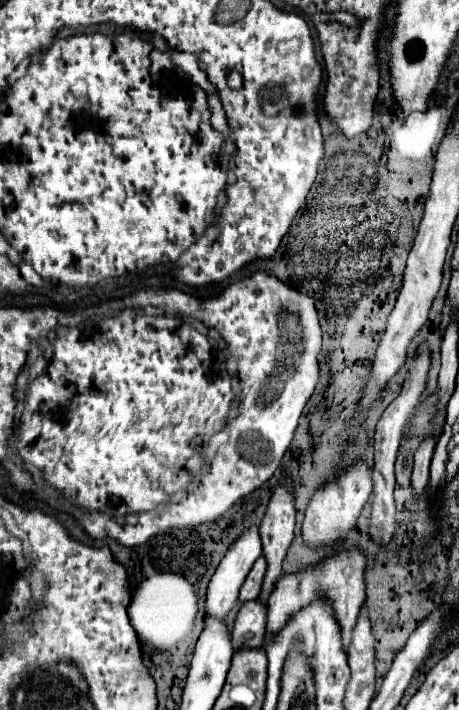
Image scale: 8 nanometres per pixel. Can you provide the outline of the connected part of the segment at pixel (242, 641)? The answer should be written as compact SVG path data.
M252 600L250 604L242 604L234 630L232 630L232 646L234 652L242 648L262 648L264 642L264 626L266 624L266 608Z

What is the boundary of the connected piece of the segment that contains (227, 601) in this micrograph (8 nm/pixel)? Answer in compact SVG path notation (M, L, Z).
M252 526L232 544L232 548L226 552L220 566L216 568L216 572L210 580L210 586L208 586L208 594L206 594L206 614L204 614L204 618L226 620L228 612L232 610L232 606L238 600L238 590L242 586L242 580L246 580L246 572L250 572L254 560L260 558L260 554L262 554L262 540L260 540L258 528Z

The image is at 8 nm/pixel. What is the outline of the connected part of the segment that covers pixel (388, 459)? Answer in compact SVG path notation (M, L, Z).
M420 344L418 348L418 358L416 364L412 368L412 372L408 374L400 396L384 410L378 426L376 426L376 434L374 434L374 468L372 468L372 482L374 482L374 490L372 490L372 520L370 520L370 540L386 546L390 544L390 540L394 538L394 530L396 530L396 504L394 504L394 460L396 460L396 452L400 446L400 438L402 438L402 428L408 422L408 418L412 416L412 410L418 406L418 398L424 390L424 382L426 382L426 374L428 374L428 366L430 366L430 358L428 358L428 346Z

